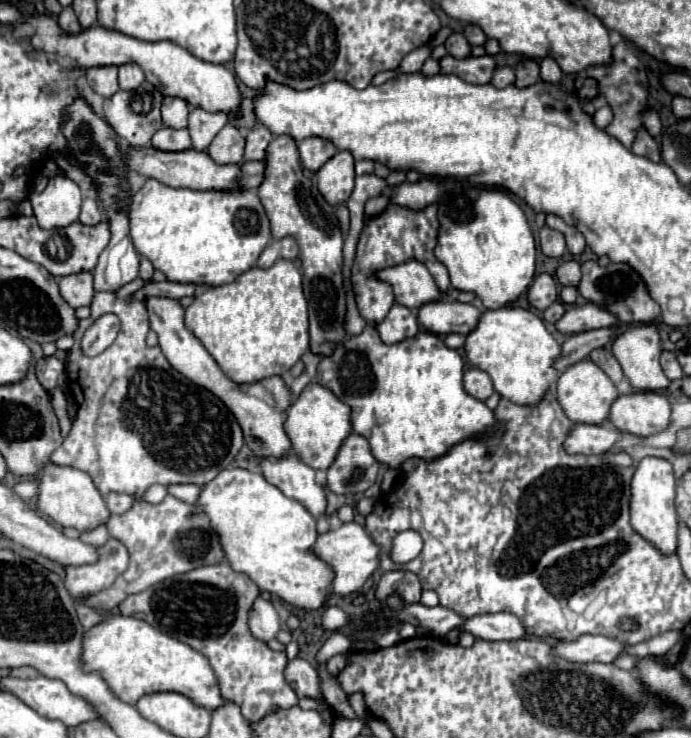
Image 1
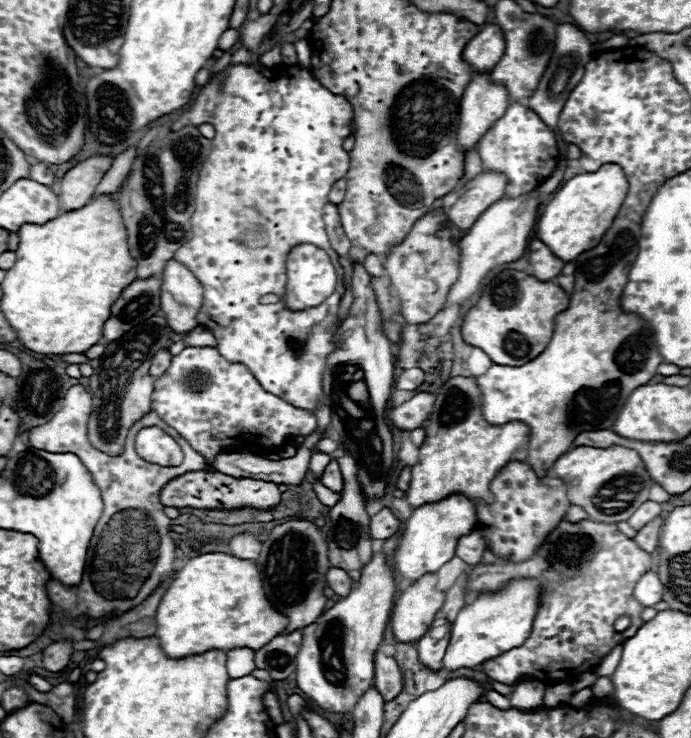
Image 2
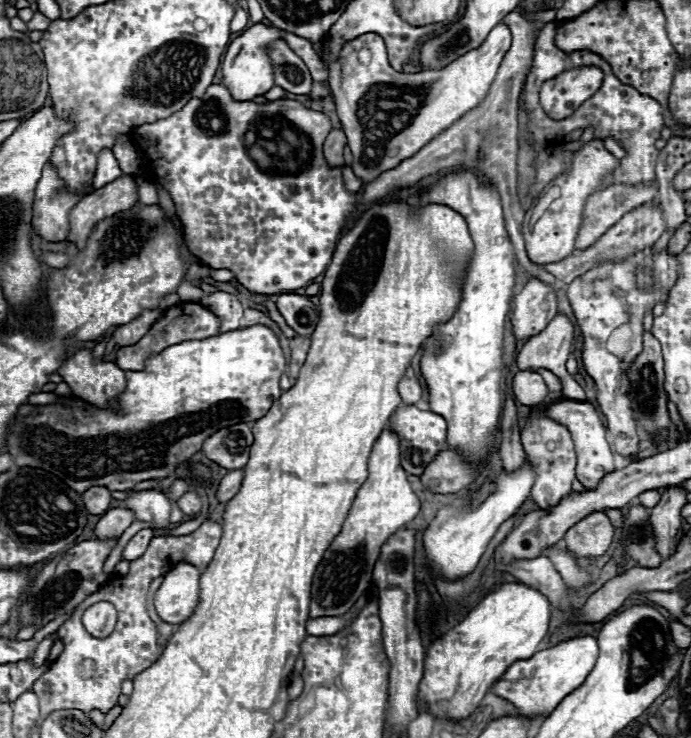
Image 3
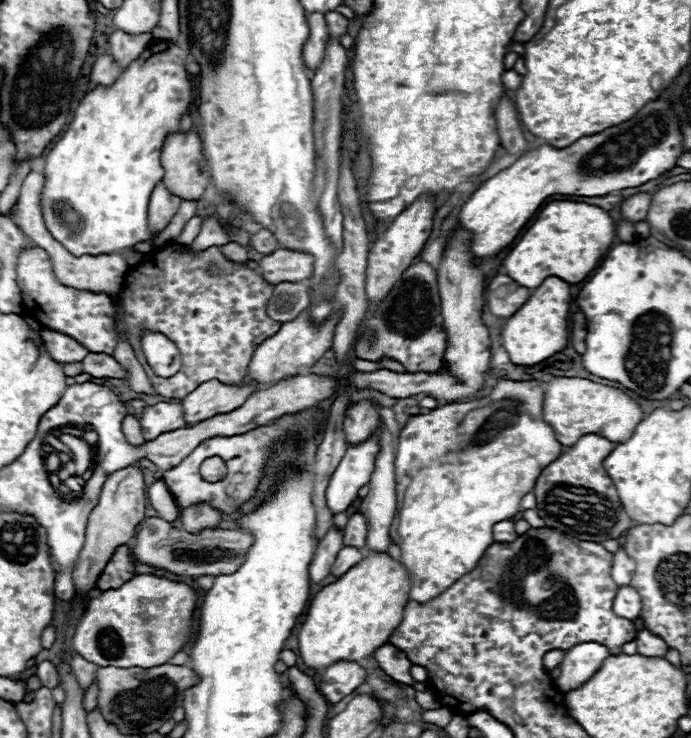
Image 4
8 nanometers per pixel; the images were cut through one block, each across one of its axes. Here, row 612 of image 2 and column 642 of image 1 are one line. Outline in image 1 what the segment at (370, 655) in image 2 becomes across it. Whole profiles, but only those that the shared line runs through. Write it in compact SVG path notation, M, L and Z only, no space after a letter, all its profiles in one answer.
M658 322L634 326L634 328L618 334L612 342L612 354L616 356L626 378L630 380L630 384L636 390L664 390L670 384L670 380L664 376L664 372L660 368L660 352L662 352L662 342L660 342Z

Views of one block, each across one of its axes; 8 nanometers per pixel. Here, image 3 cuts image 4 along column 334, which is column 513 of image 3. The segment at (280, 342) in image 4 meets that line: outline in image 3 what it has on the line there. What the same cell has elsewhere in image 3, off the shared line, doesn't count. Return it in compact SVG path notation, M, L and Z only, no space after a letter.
M530 276L524 290L514 298L512 326L518 340L538 334L558 312L556 290Z

